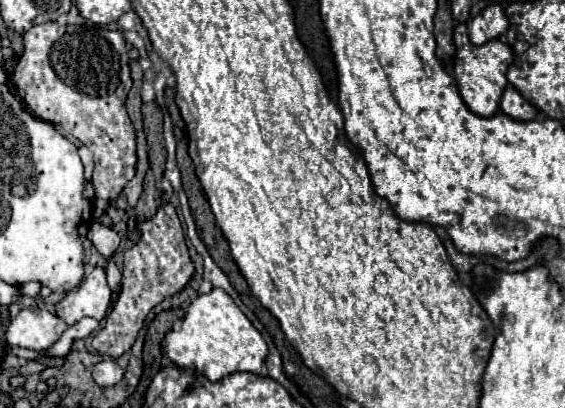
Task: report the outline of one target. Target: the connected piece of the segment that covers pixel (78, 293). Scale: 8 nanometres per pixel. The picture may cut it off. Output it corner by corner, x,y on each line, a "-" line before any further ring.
96,266
92,274
84,276
84,280
56,304
56,316
70,326
86,316
102,320
107,315
111,298
112,290
108,288
104,268

